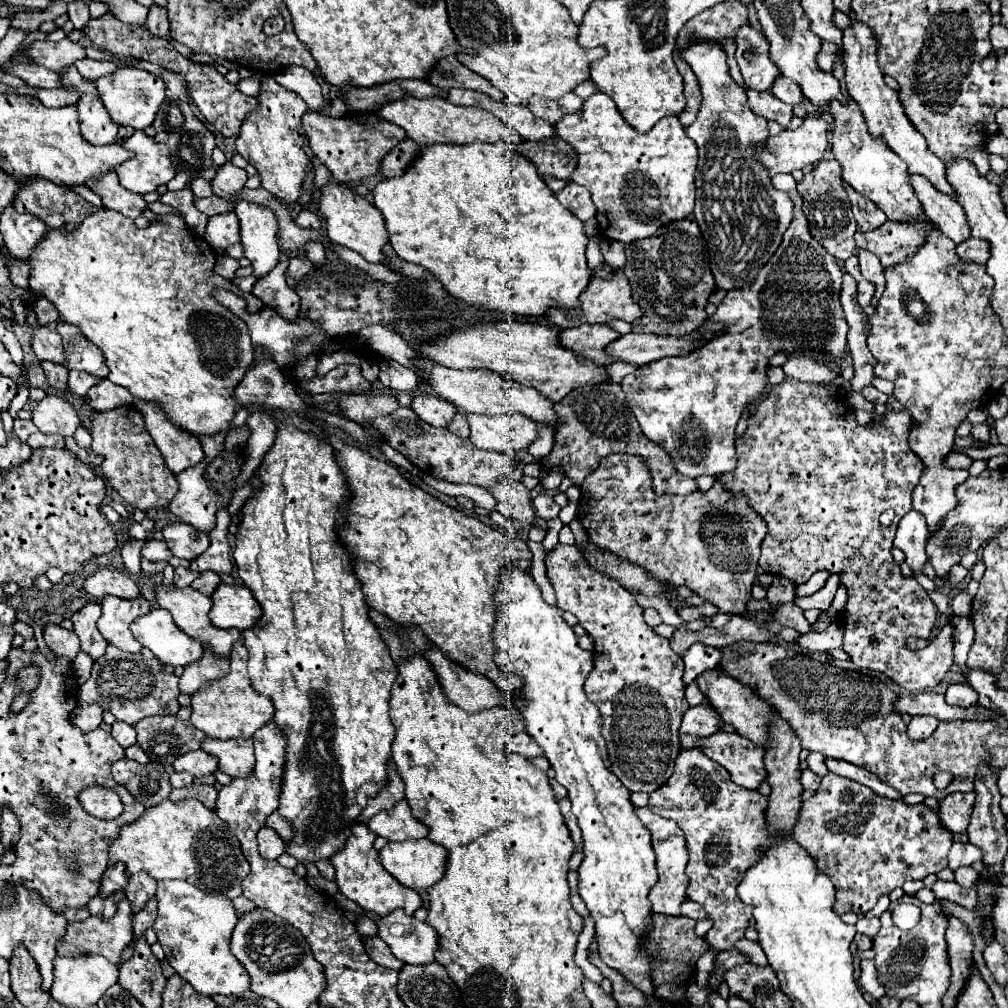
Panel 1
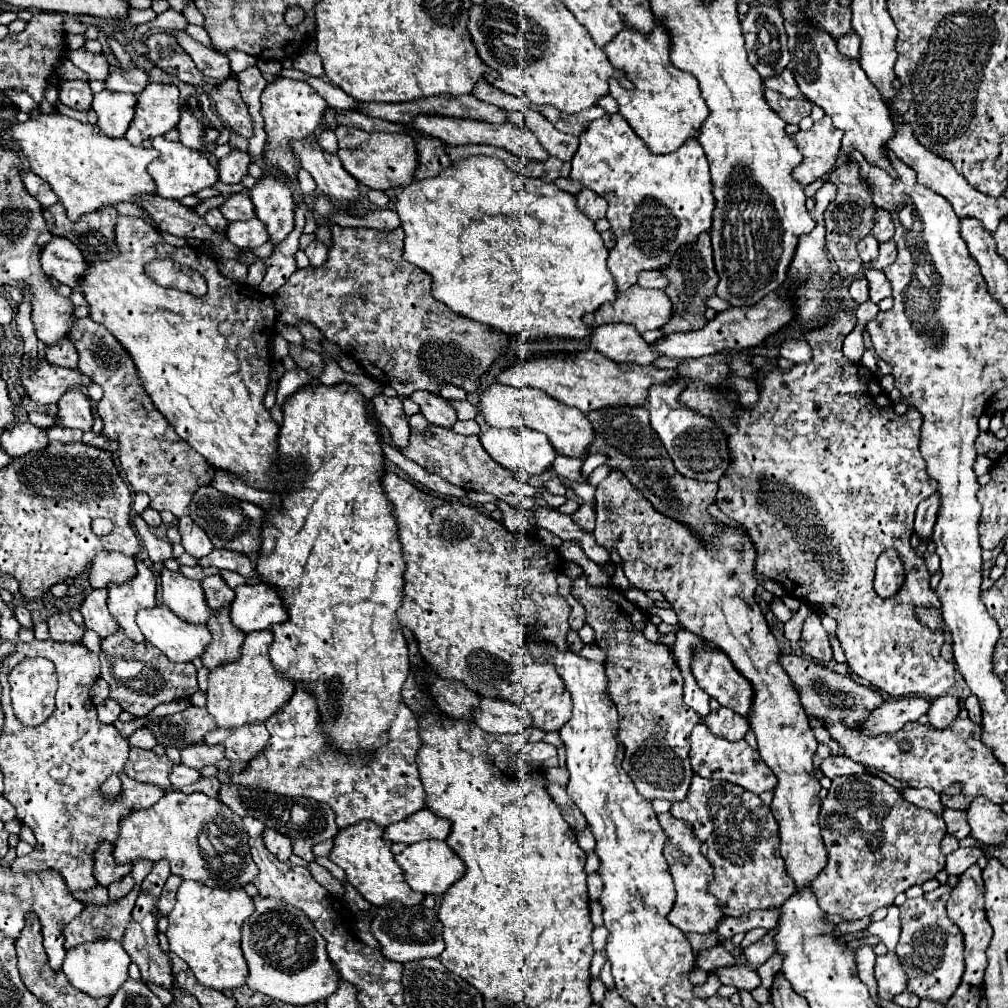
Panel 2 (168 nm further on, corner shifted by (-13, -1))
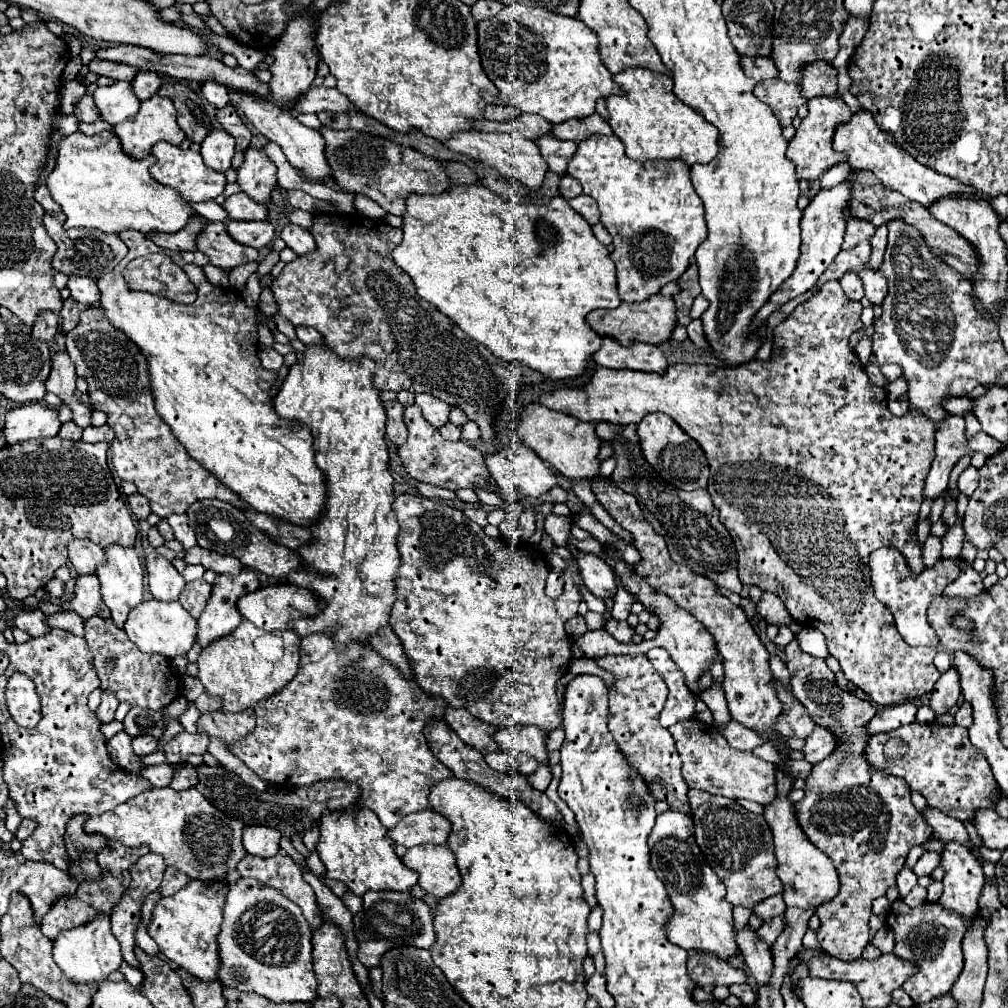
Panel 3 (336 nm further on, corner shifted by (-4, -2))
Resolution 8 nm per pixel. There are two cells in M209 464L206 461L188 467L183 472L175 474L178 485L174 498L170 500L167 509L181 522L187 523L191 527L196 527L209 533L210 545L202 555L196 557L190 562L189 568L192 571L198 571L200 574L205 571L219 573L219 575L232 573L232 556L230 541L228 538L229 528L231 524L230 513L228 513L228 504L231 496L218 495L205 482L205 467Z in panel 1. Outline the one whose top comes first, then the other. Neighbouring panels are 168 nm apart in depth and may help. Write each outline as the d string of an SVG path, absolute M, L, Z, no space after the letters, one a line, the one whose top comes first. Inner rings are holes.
M206 461L175 474L178 485L167 509L181 522L210 533L216 526L217 509L229 504L231 496L218 495L205 482Z
M228 504L217 509L216 526L209 533L210 545L202 555L190 562L189 568L200 574L205 571L219 573L219 575L232 573L232 556L228 538L231 524Z

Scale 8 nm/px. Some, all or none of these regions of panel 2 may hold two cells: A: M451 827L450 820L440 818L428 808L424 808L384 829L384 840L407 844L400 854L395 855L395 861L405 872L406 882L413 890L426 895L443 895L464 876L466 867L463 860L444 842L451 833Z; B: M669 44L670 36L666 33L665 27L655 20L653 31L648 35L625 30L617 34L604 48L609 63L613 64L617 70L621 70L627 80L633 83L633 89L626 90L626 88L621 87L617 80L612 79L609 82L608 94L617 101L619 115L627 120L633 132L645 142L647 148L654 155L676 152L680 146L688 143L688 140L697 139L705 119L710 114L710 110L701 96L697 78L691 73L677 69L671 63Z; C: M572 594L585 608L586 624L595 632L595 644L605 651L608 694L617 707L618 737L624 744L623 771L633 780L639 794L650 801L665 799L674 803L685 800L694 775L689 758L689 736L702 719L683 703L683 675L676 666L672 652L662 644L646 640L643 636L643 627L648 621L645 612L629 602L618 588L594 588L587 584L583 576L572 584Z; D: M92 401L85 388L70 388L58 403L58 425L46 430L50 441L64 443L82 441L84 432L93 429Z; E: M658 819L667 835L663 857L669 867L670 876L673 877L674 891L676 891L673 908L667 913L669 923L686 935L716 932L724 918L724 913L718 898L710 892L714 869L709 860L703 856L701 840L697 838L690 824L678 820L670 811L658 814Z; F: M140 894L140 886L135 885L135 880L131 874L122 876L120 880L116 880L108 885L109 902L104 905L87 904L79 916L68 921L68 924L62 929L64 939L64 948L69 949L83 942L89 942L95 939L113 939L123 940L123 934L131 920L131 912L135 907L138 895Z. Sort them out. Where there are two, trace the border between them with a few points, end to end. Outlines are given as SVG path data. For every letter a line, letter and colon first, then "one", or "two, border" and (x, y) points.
A: two, border (443, 841), (425, 839), (407, 845)
B: one
C: one
D: two, border (58, 425), (78, 428), (83, 433)
E: one
F: two, border (136, 886), (124, 895), (110, 901)

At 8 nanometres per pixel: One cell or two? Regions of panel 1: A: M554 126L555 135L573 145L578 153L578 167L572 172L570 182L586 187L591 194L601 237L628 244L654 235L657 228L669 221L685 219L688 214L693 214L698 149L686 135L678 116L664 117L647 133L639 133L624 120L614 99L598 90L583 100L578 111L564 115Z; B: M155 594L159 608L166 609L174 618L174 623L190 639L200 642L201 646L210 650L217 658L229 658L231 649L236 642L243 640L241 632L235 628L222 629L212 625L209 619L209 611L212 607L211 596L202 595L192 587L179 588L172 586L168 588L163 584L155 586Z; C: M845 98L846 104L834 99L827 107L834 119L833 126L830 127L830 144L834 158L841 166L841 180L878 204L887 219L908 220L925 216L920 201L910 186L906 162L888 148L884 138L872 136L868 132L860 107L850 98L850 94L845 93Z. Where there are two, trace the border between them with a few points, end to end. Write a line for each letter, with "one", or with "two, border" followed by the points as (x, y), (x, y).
A: one
B: one
C: one

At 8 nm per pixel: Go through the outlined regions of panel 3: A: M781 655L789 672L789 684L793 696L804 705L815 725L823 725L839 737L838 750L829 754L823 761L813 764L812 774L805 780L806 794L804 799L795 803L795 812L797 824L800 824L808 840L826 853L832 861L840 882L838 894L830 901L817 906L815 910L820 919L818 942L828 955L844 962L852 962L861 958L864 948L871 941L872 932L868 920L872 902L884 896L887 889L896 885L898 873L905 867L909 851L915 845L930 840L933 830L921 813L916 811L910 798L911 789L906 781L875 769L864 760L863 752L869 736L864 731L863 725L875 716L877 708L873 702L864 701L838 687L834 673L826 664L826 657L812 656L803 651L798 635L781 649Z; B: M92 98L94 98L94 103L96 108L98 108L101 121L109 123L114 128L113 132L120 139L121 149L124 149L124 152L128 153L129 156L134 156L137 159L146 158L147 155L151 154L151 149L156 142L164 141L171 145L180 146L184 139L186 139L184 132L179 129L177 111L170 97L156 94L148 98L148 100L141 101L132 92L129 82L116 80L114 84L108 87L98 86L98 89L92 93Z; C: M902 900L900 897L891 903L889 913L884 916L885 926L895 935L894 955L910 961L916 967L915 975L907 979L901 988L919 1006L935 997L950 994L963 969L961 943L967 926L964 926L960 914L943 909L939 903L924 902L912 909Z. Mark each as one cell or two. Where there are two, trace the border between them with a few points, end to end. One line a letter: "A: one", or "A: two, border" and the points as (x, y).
A: one
B: two, border (141, 101), (135, 114), (113, 127)
C: one

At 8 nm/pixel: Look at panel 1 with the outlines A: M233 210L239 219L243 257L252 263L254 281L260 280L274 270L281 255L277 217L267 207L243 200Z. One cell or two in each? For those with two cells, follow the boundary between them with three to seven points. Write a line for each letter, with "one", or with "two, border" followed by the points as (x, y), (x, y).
A: one

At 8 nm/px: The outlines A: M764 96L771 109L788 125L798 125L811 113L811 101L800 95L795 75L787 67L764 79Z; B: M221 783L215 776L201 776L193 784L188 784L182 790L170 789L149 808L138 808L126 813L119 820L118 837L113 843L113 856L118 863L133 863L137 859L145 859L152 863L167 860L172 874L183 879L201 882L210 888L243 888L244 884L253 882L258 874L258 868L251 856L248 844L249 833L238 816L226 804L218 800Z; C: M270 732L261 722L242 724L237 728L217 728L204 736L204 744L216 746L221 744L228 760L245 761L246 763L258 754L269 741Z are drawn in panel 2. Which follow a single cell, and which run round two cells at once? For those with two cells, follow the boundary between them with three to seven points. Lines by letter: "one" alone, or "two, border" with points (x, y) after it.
A: two, border (764, 89), (768, 88), (778, 91), (786, 97), (799, 95)
B: two, border (179, 791), (188, 794), (198, 790), (217, 798)
C: one

